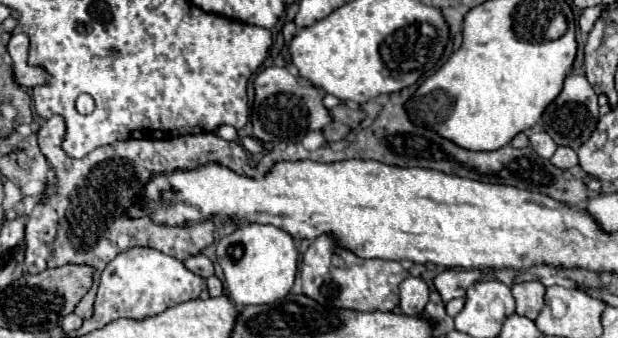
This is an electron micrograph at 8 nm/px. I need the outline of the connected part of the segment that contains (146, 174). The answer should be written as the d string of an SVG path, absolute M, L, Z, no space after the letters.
M42 123L38 131L38 145L42 155L50 161L56 175L46 183L46 191L42 199L36 203L26 223L26 269L30 273L40 273L48 267L62 267L66 263L88 263L94 267L94 285L90 293L86 293L76 307L76 315L82 319L92 317L94 313L94 297L98 291L100 275L104 267L122 251L132 247L152 247L166 255L172 255L184 261L190 255L202 253L208 245L214 243L216 223L214 219L186 223L178 227L158 225L148 215L132 219L128 217L128 209L138 205L146 209L146 199L142 197L142 189L152 181L154 175L170 175L178 169L188 171L210 163L220 163L236 171L238 175L246 175L248 157L240 143L226 141L216 137L214 133L200 133L174 137L170 141L154 141L154 139L130 139L116 141L112 145L104 145L94 149L90 155L82 159L70 159L60 147L60 135L64 133L64 125Z

